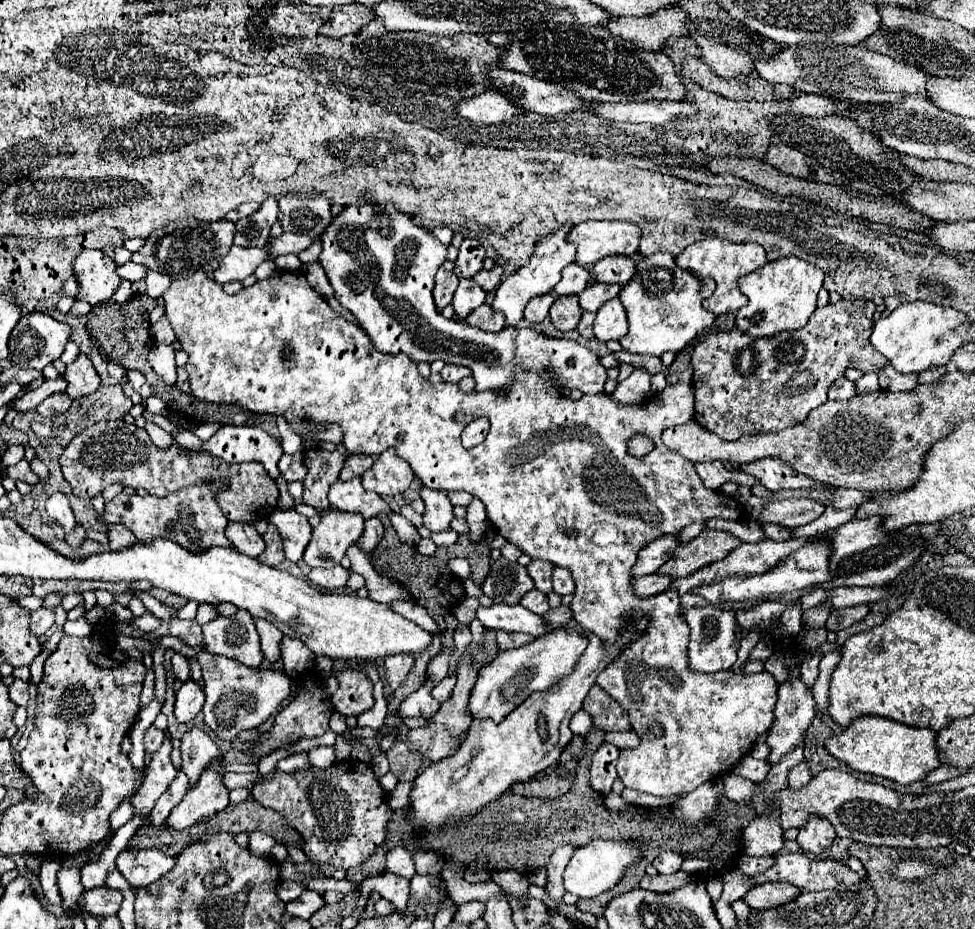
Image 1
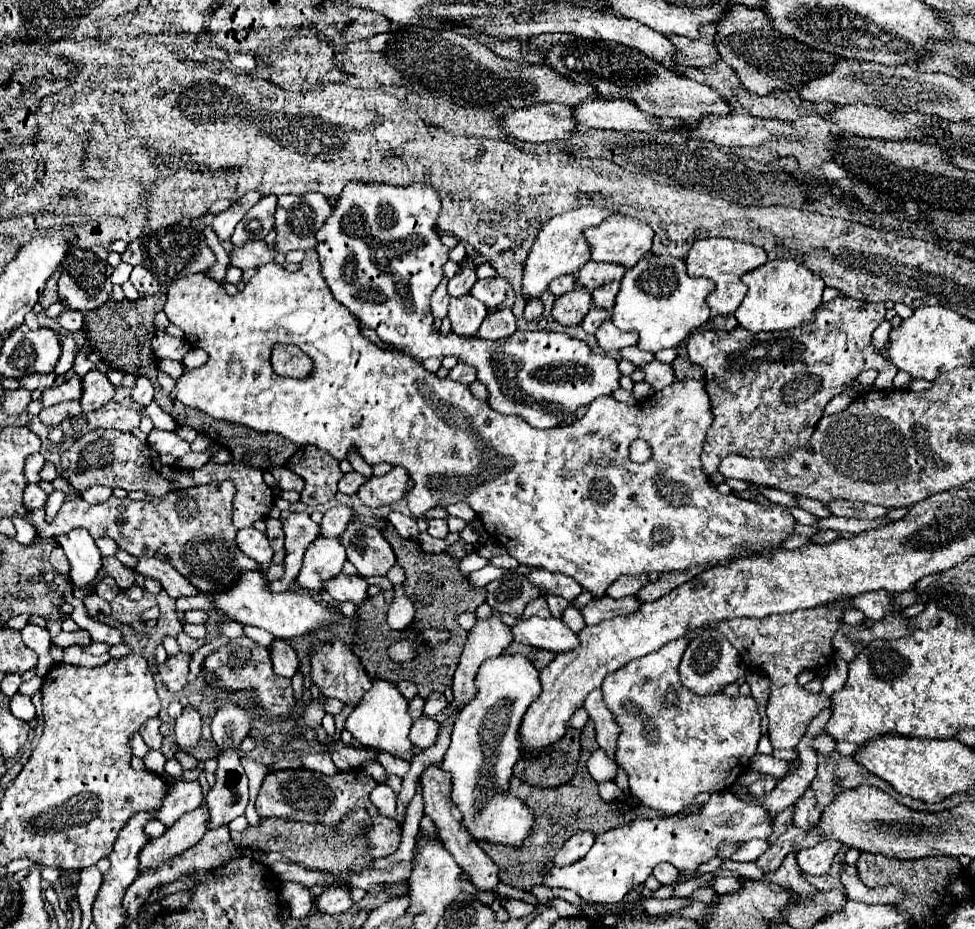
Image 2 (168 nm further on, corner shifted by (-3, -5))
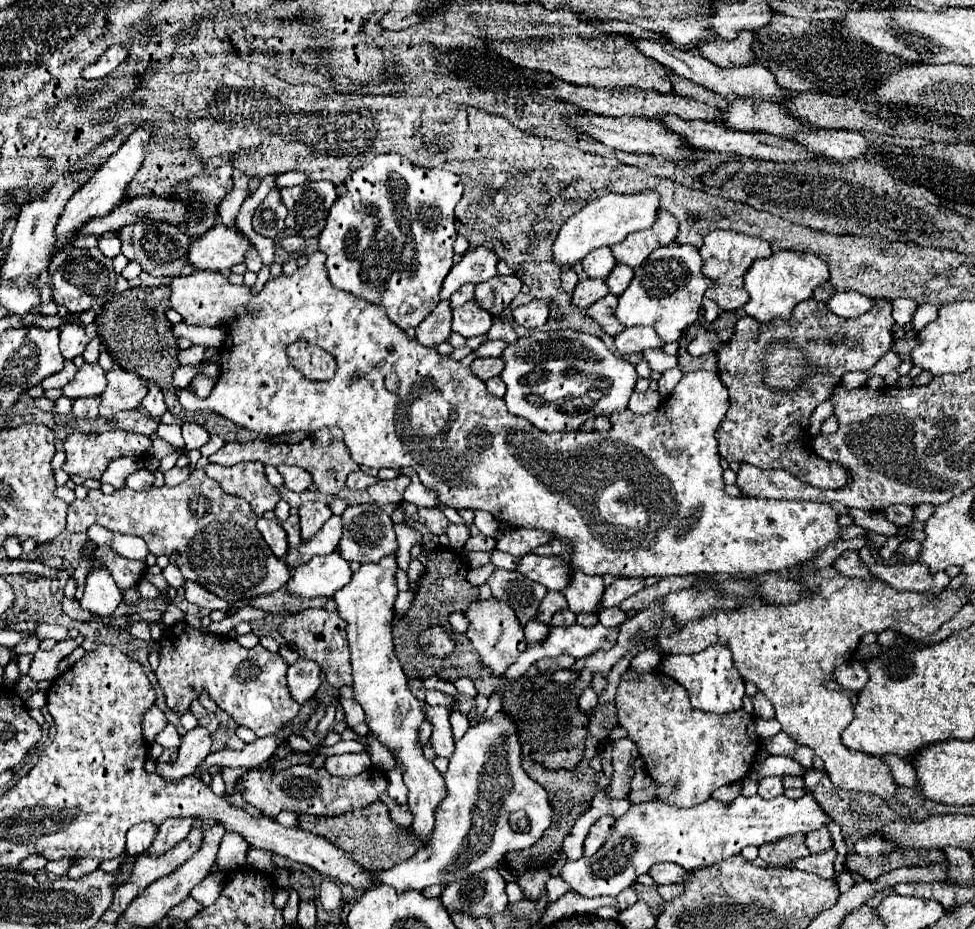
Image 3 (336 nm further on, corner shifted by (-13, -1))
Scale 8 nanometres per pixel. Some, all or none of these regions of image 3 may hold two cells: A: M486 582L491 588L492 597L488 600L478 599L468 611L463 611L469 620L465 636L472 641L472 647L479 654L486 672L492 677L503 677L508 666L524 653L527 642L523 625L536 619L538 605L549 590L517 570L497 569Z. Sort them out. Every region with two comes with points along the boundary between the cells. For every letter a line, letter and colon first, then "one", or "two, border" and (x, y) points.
A: two, border (492, 597), (505, 601), (522, 625)

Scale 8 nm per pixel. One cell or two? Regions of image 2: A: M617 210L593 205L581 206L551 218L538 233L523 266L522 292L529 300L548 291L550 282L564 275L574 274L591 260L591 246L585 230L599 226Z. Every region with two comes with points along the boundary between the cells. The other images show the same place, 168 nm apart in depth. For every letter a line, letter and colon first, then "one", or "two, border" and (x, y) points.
A: one

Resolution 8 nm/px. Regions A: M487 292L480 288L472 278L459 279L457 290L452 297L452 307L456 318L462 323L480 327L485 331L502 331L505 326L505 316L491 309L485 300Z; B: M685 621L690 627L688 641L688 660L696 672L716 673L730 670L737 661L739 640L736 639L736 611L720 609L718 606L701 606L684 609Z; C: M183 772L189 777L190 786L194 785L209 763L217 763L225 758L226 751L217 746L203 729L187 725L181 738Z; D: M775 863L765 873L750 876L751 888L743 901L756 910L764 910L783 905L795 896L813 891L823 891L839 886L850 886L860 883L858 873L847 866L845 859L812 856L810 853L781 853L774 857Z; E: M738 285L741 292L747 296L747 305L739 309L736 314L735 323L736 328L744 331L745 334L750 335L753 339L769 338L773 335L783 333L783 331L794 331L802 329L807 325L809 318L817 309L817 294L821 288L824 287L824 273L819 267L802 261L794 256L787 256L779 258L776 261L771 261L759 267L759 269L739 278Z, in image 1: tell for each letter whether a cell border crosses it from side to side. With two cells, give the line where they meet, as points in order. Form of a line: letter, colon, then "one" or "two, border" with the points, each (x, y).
A: two, border (484, 303), (475, 307), (461, 319)
B: one
C: one
D: two, border (752, 888), (762, 882), (781, 880), (792, 884), (800, 893)
E: one

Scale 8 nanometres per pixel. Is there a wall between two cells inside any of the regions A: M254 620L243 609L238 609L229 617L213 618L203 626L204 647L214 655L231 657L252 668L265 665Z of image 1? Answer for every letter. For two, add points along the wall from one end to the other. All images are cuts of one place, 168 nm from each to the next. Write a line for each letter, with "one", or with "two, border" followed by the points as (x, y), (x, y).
A: one

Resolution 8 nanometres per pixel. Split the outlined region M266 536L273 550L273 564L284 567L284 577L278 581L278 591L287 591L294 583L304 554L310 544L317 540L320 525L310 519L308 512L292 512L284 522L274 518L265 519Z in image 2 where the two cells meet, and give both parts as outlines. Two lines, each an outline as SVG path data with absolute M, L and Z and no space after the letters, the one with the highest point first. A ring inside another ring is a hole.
M292 512L283 522L285 534L284 577L278 581L278 591L287 591L294 583L304 554L310 544L317 540L320 525L310 519L308 512Z
M274 518L265 519L266 536L273 550L273 564L282 565L285 561L285 534L283 532L283 522Z

